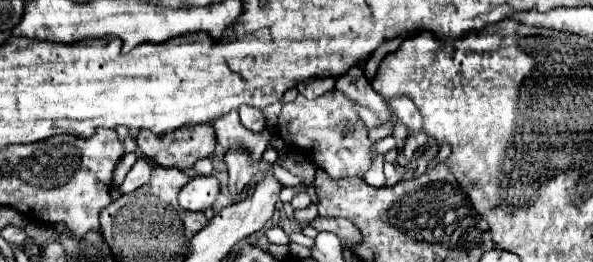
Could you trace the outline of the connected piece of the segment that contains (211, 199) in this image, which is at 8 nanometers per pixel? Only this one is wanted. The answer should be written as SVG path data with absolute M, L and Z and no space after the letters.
M193 176L179 192L179 206L193 212L203 212L215 204L219 194L219 180L215 176Z

